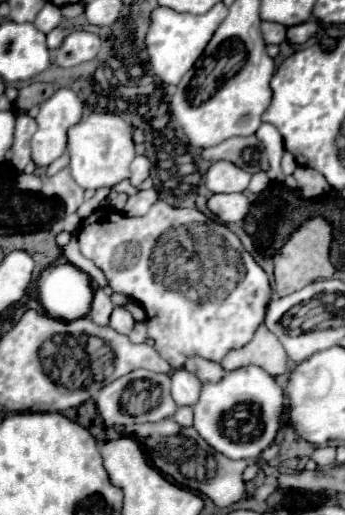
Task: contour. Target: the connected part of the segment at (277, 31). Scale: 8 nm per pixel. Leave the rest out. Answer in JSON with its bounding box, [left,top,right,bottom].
[261,21,287,43]

